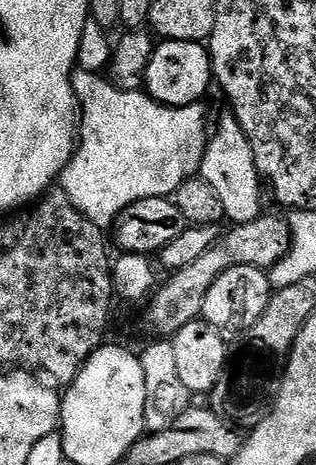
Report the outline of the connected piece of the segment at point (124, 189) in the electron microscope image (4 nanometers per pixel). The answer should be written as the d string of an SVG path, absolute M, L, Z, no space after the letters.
M74 68L73 94L77 96L79 106L79 136L73 157L60 175L59 187L84 217L105 231L131 203L148 197L172 198L184 181L198 176L205 154L207 132L204 104L170 109L154 101L144 91L116 88L106 78L105 82L103 77L100 72Z

